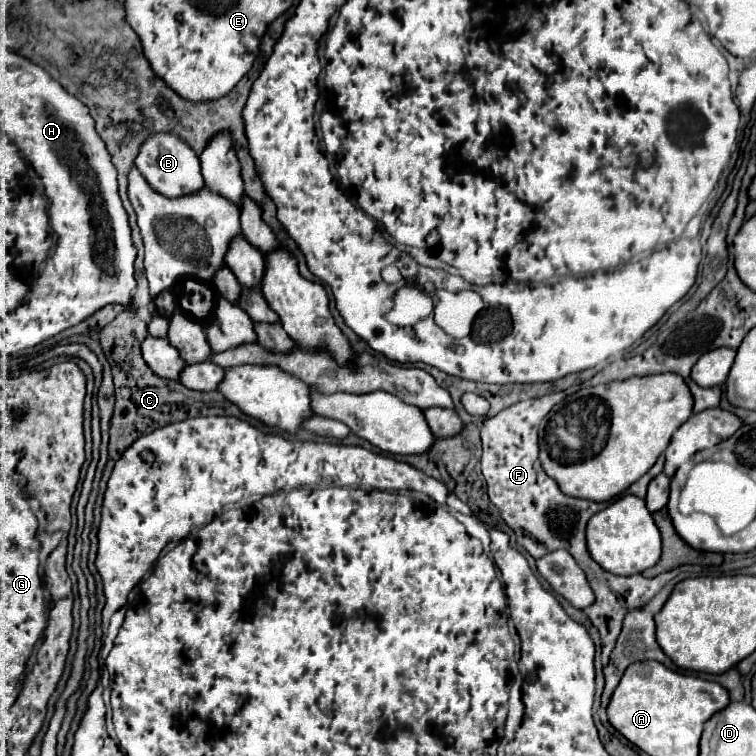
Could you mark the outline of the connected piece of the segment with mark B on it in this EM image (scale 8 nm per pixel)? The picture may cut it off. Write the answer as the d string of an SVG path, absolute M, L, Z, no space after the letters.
M153 134L145 140L145 144L139 150L139 156L135 158L137 170L141 170L143 178L149 182L153 190L159 194L165 194L165 198L181 198L185 194L193 194L203 188L203 176L199 158L195 152L175 134Z

